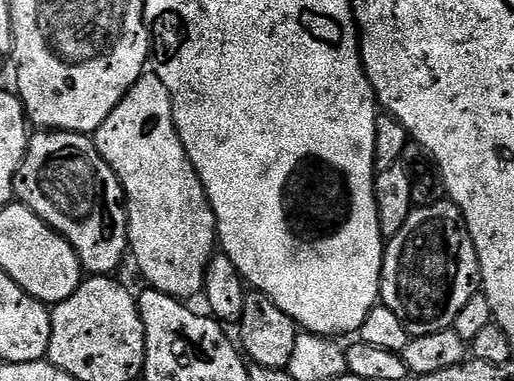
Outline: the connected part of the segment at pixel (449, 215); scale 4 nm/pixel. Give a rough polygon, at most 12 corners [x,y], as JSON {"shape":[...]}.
{"shape":[[449,199],[385,242],[380,301],[411,337],[451,328],[481,280]]}

